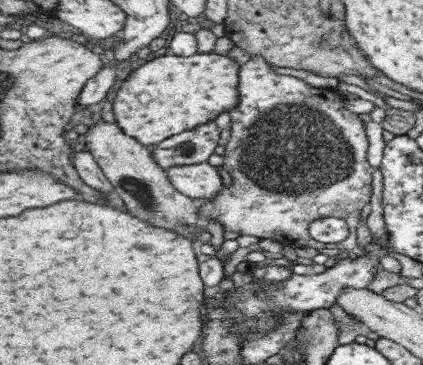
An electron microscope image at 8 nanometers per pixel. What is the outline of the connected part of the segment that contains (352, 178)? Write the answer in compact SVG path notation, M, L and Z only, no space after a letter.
M260 56L253 57L249 63L245 63L241 67L241 103L239 103L239 106L235 110L229 113L233 125L230 127L230 140L225 145L223 160L225 169L227 169L233 178L233 182L227 188L224 187L222 192L216 195L216 197L199 201L200 209L198 210L200 211L201 220L204 224L207 221L217 220L224 225L225 231L239 233L240 235L253 235L253 237L259 237L261 240L272 239L281 244L287 242L297 250L315 247L315 249L323 251L323 243L316 241L309 235L310 226L317 219L325 217L345 218L348 219L352 233L350 238L341 242L341 249L357 252L359 248L358 229L361 225L361 211L370 204L374 190L374 168L367 161L369 139L367 139L367 133L365 133L365 122L359 119L357 112L349 111L347 108L341 109L341 107L337 107L337 97L335 97L335 93L331 93L331 89L315 89L315 87L309 87L305 81L301 81L297 77L275 73L269 65L271 63L268 63L268 60L264 56Z

